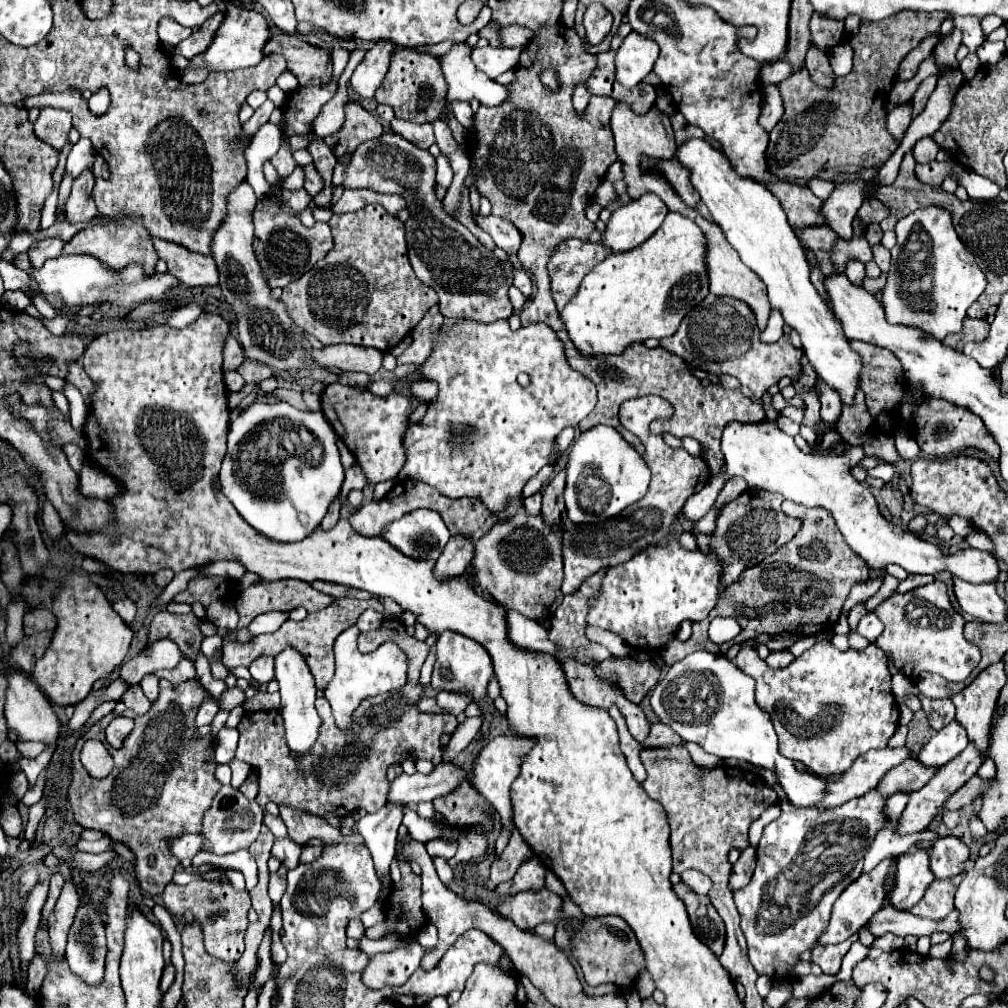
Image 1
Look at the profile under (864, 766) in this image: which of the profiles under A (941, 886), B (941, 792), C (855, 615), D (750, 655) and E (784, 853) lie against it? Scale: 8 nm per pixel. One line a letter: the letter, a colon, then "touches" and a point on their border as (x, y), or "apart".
A: apart
B: apart
C: apart
D: touches (859, 757)
E: touches (846, 801)

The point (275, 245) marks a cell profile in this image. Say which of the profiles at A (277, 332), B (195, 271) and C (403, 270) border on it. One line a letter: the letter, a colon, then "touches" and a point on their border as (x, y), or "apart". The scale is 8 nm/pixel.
A: touches (253, 248)
B: apart
C: touches (319, 260)

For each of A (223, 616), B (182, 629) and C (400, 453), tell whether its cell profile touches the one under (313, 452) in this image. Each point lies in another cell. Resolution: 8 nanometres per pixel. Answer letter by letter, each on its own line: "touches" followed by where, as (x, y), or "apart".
A: apart
B: apart
C: touches (330, 424)

